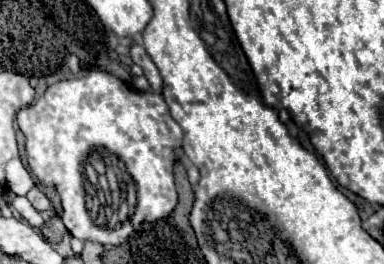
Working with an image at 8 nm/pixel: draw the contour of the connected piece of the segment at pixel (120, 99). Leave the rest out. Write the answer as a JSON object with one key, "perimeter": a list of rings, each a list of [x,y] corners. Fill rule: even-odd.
{"perimeter":[[[90,70],[84,78],[70,78],[52,84],[36,102],[18,112],[18,126],[26,136],[26,158],[30,170],[44,186],[58,192],[64,208],[62,222],[74,238],[84,242],[94,240],[106,248],[120,246],[140,226],[140,222],[156,222],[170,216],[174,210],[178,198],[172,166],[182,146],[182,128],[170,116],[162,96],[154,92],[140,94],[108,72]],[[92,150],[100,150],[108,156],[108,164],[104,164],[104,170],[96,180],[88,180],[84,174],[84,158]]]}

